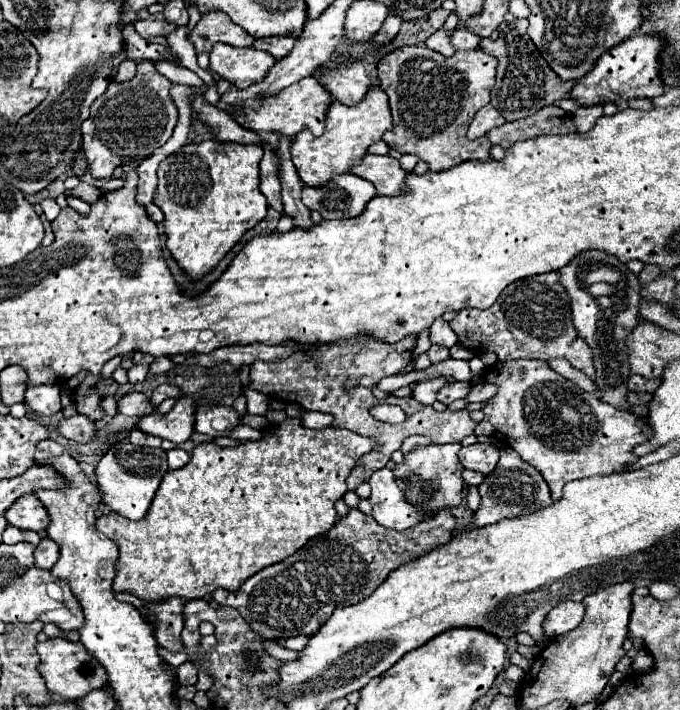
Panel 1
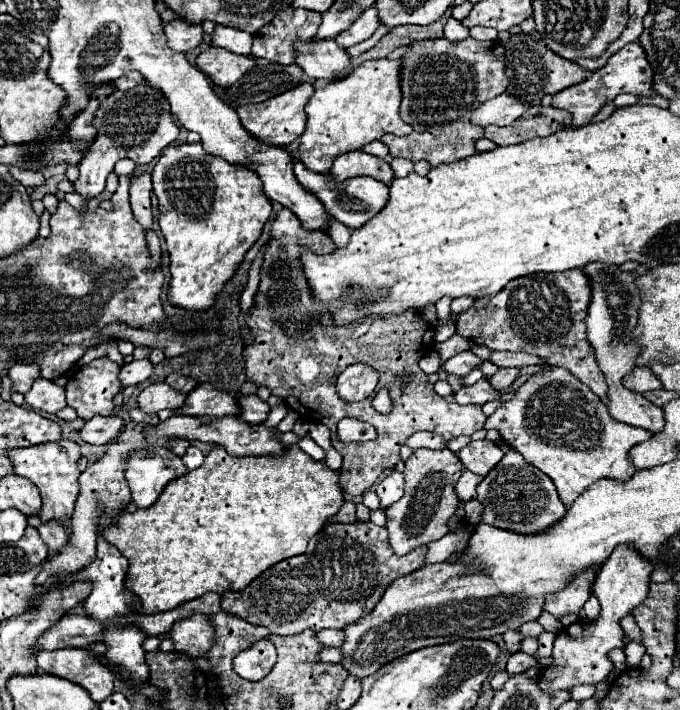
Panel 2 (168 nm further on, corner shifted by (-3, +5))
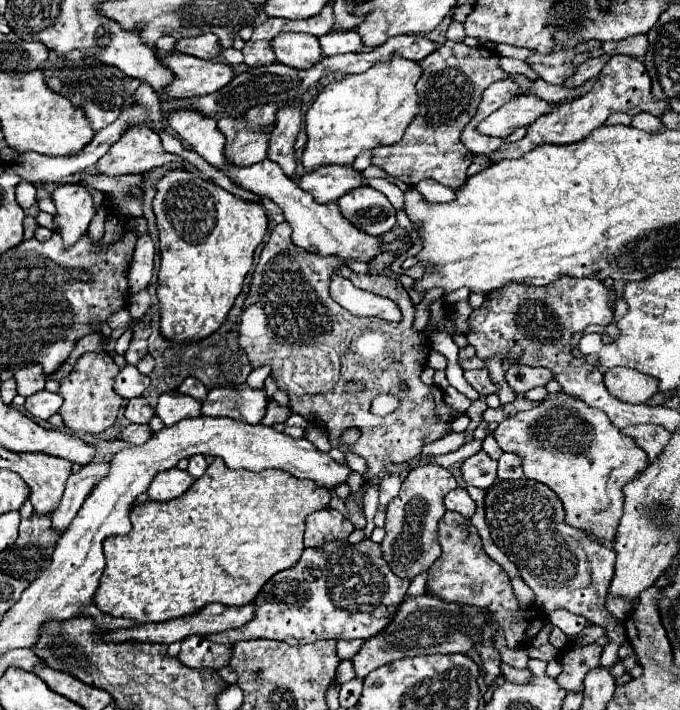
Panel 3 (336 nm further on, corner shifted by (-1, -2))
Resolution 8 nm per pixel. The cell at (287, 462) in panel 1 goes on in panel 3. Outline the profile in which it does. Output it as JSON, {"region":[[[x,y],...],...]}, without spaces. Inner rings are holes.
{"region":[[[214,458],[206,468],[206,474],[200,476],[180,498],[164,504],[144,502],[134,506],[130,510],[130,534],[106,538],[106,570],[94,594],[94,602],[106,614],[138,620],[140,624],[188,616],[210,602],[226,606],[250,604],[270,576],[300,560],[304,552],[304,520],[308,514],[326,508],[328,502],[328,488],[318,488],[314,482],[300,480],[290,472],[230,470],[222,458]]]}

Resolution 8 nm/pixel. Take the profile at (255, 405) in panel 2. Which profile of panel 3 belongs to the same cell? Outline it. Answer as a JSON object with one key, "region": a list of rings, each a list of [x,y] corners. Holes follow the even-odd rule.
{"region":[[[270,400],[268,402],[268,406],[266,406],[266,414],[264,414],[264,418],[262,418],[262,424],[264,426],[274,426],[274,424],[282,424],[282,422],[286,422],[286,418],[290,416],[290,408],[288,406],[278,406],[274,400]]]}

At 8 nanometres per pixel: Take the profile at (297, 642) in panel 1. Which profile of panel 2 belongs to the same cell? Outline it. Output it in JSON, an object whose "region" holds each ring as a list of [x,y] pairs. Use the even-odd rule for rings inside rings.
{"region":[[[322,629],[318,631],[318,641],[326,647],[340,647],[344,641],[344,631],[342,629]]]}

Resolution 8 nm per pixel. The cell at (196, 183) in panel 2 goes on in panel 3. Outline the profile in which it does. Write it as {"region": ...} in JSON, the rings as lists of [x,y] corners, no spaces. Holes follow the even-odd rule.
{"region":[[[172,168],[158,180],[152,206],[160,232],[162,256],[158,274],[160,330],[174,342],[184,342],[188,338],[206,338],[222,326],[226,314],[234,306],[236,296],[242,292],[244,278],[252,266],[254,250],[262,242],[268,228],[266,208],[262,202],[238,198],[186,168]]]}

